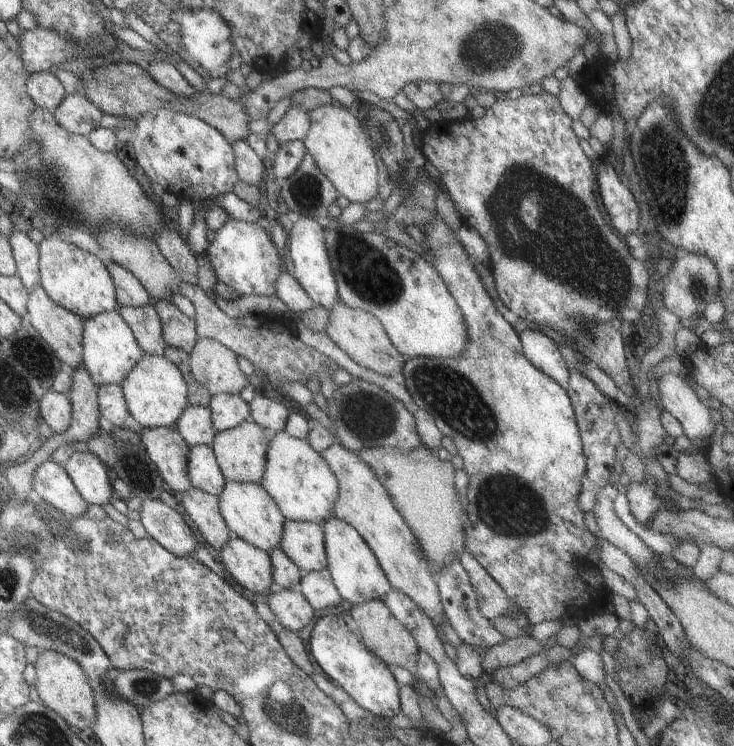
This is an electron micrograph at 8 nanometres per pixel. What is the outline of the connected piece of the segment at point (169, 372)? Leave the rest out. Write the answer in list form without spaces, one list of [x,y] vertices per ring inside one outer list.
[[[145,353],[130,370],[121,384],[128,414],[142,426],[142,429],[175,426],[178,418],[188,408],[188,388],[180,370],[163,355]]]

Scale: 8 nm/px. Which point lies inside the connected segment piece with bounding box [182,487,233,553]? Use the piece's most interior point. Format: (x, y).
(203, 509)

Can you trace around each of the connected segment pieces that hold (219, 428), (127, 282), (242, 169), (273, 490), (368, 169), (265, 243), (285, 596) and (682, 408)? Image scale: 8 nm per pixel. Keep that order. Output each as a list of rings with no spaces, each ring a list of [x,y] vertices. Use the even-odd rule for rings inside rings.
[[[219,393],[211,396],[208,409],[216,433],[232,429],[247,421],[250,415],[250,404],[240,398],[239,394]]]
[[[110,262],[107,270],[116,288],[115,294],[119,306],[146,306],[149,304],[148,292],[126,268]]]
[[[245,140],[230,143],[235,156],[235,170],[239,180],[263,187],[264,164]]]
[[[284,431],[278,432],[268,446],[266,457],[260,484],[276,502],[285,519],[320,524],[333,516],[339,493],[337,479],[321,454],[313,450],[306,440],[292,438]]]
[[[333,102],[310,110],[308,116],[310,127],[302,142],[339,196],[346,197],[350,203],[366,203],[377,197],[382,176],[380,161],[357,111]]]
[[[229,219],[213,232],[214,239],[200,248],[212,266],[213,279],[232,287],[240,296],[277,296],[276,280],[284,270],[284,260],[266,230],[258,223]]]
[[[284,588],[274,594],[269,592],[267,604],[276,622],[296,633],[315,616],[310,602],[295,588]]]
[[[666,373],[655,384],[662,408],[680,422],[684,435],[689,439],[712,436],[716,425],[712,423],[710,409],[700,401],[683,375]]]

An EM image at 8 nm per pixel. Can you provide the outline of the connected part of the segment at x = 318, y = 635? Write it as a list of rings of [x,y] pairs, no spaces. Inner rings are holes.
[[[326,614],[319,618],[310,636],[310,654],[316,660],[322,672],[334,680],[334,685],[345,693],[360,708],[368,710],[370,714],[390,719],[401,713],[399,698],[400,685],[393,676],[392,669],[380,662],[370,653],[347,627],[345,620],[335,614]]]

